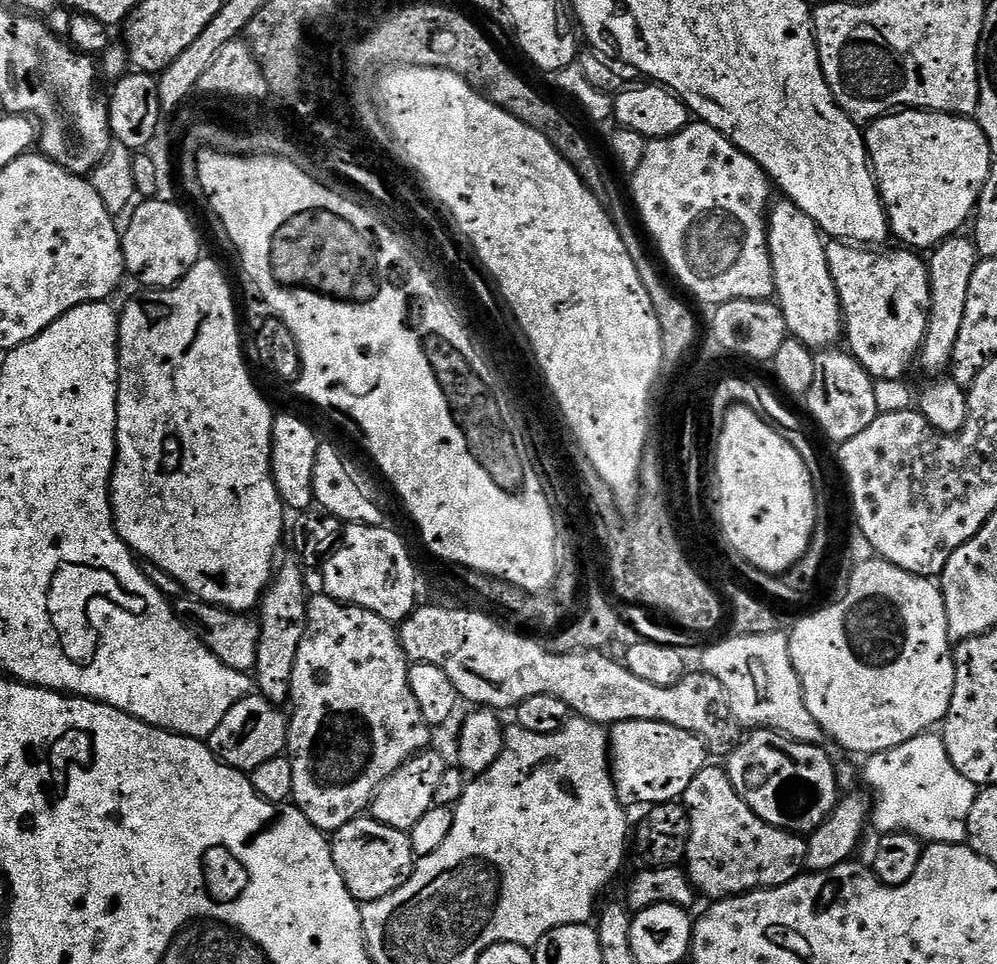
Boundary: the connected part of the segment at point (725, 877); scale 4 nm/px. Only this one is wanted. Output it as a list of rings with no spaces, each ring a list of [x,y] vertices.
[[[705,766],[694,776],[694,782],[686,786],[682,803],[688,812],[690,838],[682,861],[688,877],[701,897],[709,896],[709,901],[727,900],[730,896],[740,896],[743,892],[756,892],[759,888],[777,888],[789,884],[805,871],[808,862],[808,845],[803,835],[787,832],[785,828],[770,826],[740,797],[738,790],[730,782],[723,767]]]

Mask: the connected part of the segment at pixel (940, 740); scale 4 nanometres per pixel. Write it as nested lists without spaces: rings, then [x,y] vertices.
[[[943,735],[915,736],[910,738],[910,742],[902,742],[902,746],[874,753],[867,757],[866,763],[868,765],[862,768],[862,776],[868,779],[876,795],[876,804],[874,800],[870,808],[870,820],[874,828],[876,824],[877,833],[908,832],[928,844],[963,844],[967,841],[970,806],[974,806],[978,788],[970,782],[970,778],[962,778],[962,774],[954,770],[954,762],[950,762],[950,754],[946,754]]]

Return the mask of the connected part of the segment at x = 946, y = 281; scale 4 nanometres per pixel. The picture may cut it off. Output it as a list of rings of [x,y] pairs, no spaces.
[[[964,234],[951,236],[949,240],[944,240],[931,249],[927,257],[928,277],[930,278],[930,314],[928,315],[928,325],[924,336],[924,345],[918,353],[918,362],[921,363],[928,372],[932,374],[944,374],[949,371],[954,354],[954,345],[958,342],[958,333],[962,330],[962,317],[966,314],[966,293],[970,291],[970,278],[974,278],[974,270],[978,263],[978,253],[976,251],[975,239],[964,237]]]

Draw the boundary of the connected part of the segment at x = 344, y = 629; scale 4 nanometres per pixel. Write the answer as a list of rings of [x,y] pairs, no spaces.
[[[313,595],[309,599],[306,630],[304,631],[302,642],[298,646],[298,658],[294,658],[292,695],[290,697],[290,709],[292,708],[292,712],[290,711],[288,721],[286,755],[294,766],[292,800],[296,807],[302,810],[302,814],[306,814],[306,818],[314,827],[325,834],[331,834],[337,832],[342,826],[346,826],[346,822],[357,819],[363,813],[360,811],[363,808],[365,811],[371,805],[372,797],[376,795],[376,792],[382,786],[382,782],[386,782],[386,778],[390,778],[390,774],[397,772],[411,756],[416,756],[431,745],[428,743],[432,740],[433,729],[426,722],[426,718],[422,718],[422,710],[418,710],[418,701],[415,700],[414,694],[410,690],[410,678],[408,677],[410,661],[400,645],[400,634],[397,625],[393,621],[382,618],[365,608],[353,608],[351,604],[342,604],[330,595],[319,595]]]

